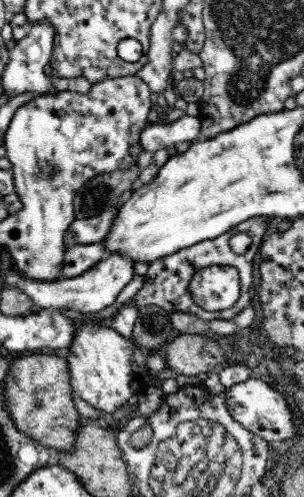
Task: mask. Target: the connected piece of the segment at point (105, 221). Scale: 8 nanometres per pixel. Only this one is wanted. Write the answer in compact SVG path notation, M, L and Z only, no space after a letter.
M117 205L92 218L75 218L66 231L64 245L70 248L76 244L86 245L102 242L108 236L108 231L118 209Z

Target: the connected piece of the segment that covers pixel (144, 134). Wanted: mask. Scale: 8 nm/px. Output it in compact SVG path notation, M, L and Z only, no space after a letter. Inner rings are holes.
M184 115L171 123L158 122L148 124L140 132L139 143L143 150L156 152L161 148L172 146L178 142L196 142L201 138L200 117Z

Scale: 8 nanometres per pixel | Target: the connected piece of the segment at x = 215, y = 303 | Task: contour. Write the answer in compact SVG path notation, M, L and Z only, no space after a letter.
M215 268L196 272L188 286L192 301L206 313L233 308L239 300L240 290L237 269Z

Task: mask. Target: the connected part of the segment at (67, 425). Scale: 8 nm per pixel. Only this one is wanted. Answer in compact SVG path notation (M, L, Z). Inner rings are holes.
M47 351L35 352L9 363L4 407L16 428L53 451L72 452L83 419L74 405L71 375L65 357Z

